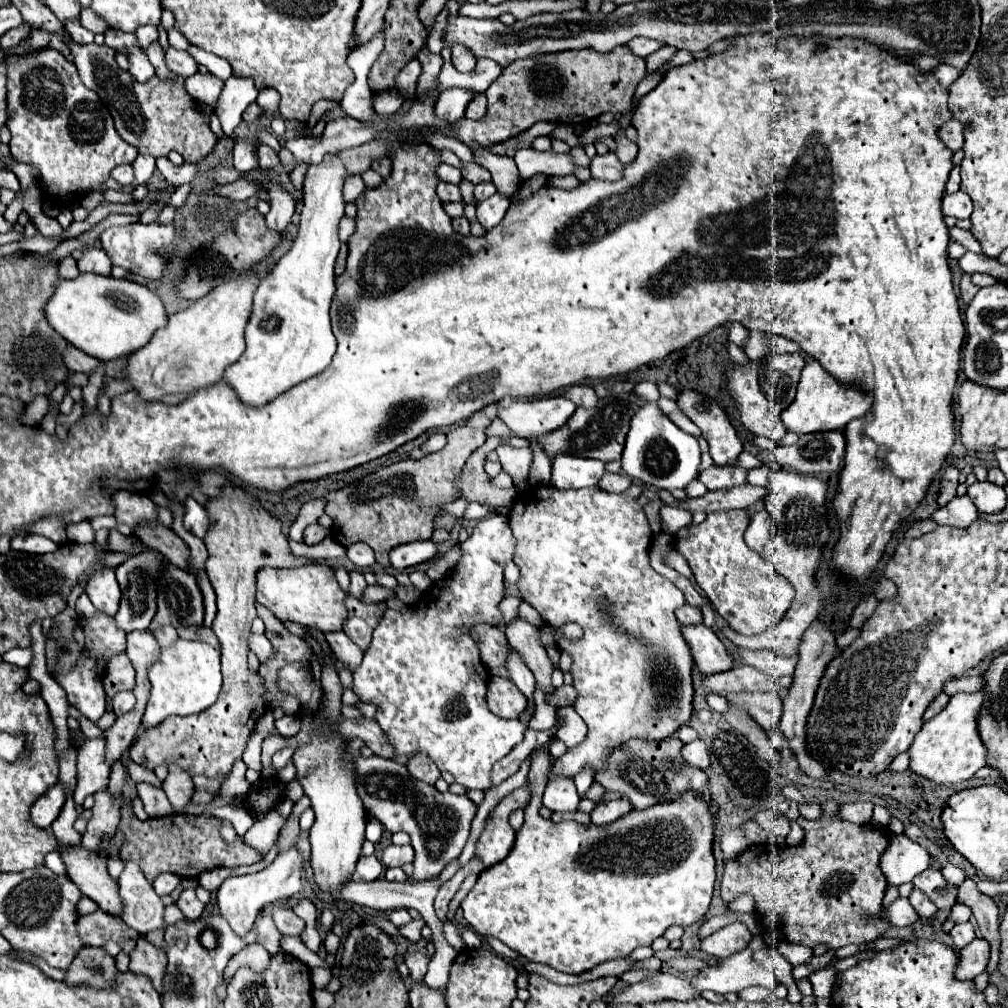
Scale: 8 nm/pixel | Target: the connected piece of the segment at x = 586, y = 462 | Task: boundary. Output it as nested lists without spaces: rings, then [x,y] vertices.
[[[560,453],[552,459],[552,487],[556,489],[594,487],[602,475],[604,463],[598,459],[582,459]]]

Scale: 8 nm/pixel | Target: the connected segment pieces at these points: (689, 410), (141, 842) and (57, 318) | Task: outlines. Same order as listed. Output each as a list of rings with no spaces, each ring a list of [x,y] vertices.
[[[682,389],[676,403],[682,413],[702,429],[702,437],[710,445],[710,457],[714,463],[736,463],[742,453],[742,443],[736,437],[724,409],[714,399],[692,389]]]
[[[122,809],[114,841],[110,841],[108,859],[128,859],[136,863],[150,883],[160,873],[174,873],[178,877],[196,879],[204,871],[212,871],[218,867],[236,869],[240,865],[252,865],[264,859],[264,853],[246,845],[242,837],[236,837],[234,843],[226,843],[220,835],[220,827],[222,821],[216,817],[194,817],[174,813],[172,817],[166,815],[140,821],[132,809]]]
[[[82,273],[72,281],[62,279],[46,305],[46,319],[70,345],[100,361],[134,353],[150,341],[156,329],[168,323],[160,297],[148,287],[94,273]]]

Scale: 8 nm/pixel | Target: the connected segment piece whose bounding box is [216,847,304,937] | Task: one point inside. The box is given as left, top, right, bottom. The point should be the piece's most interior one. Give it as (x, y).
(240, 898)

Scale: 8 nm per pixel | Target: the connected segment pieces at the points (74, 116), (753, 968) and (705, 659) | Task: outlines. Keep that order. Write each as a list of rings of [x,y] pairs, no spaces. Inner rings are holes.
[[[44,49],[34,55],[10,55],[6,59],[8,69],[8,107],[12,109],[8,115],[8,129],[12,133],[10,153],[16,161],[28,163],[40,171],[40,185],[46,195],[52,199],[64,199],[72,193],[86,193],[104,183],[110,177],[110,171],[118,165],[134,163],[138,149],[128,145],[114,129],[114,121],[106,105],[100,97],[84,87],[78,77],[78,69],[74,63],[66,61],[60,51]]]
[[[750,949],[734,953],[732,957],[724,959],[718,967],[700,971],[696,977],[688,981],[694,987],[694,993],[698,995],[702,995],[702,991],[706,989],[724,995],[728,991],[738,993],[740,989],[750,985],[762,985],[770,991],[774,991],[776,987],[776,977],[762,965],[754,963]]]
[[[706,625],[682,627],[682,635],[690,647],[694,665],[698,667],[700,673],[712,675],[732,669],[732,659],[726,653],[724,643]]]

